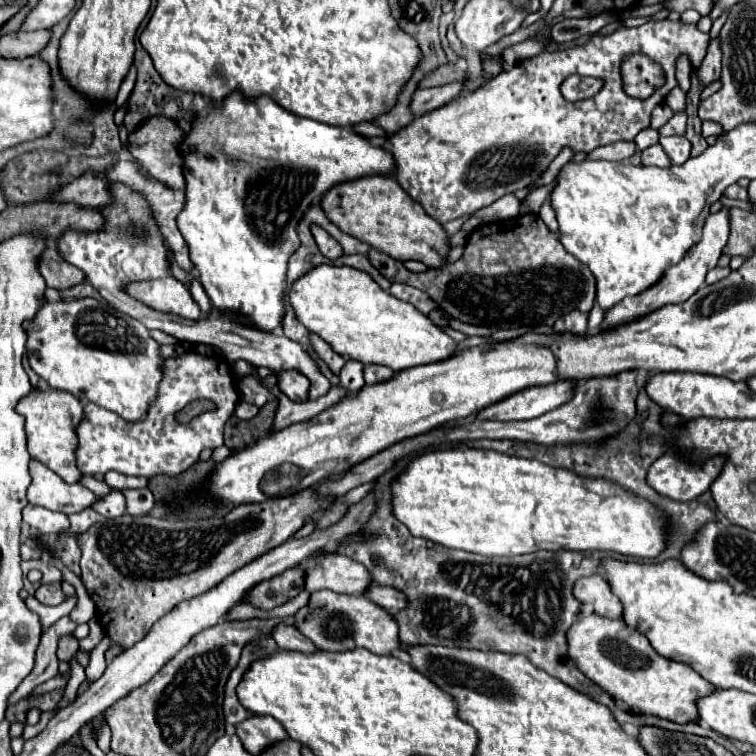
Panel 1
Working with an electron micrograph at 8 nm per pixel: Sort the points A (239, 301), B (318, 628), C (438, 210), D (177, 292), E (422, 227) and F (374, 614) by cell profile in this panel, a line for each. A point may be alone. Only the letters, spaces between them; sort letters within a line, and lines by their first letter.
A
B F
C
D
E

